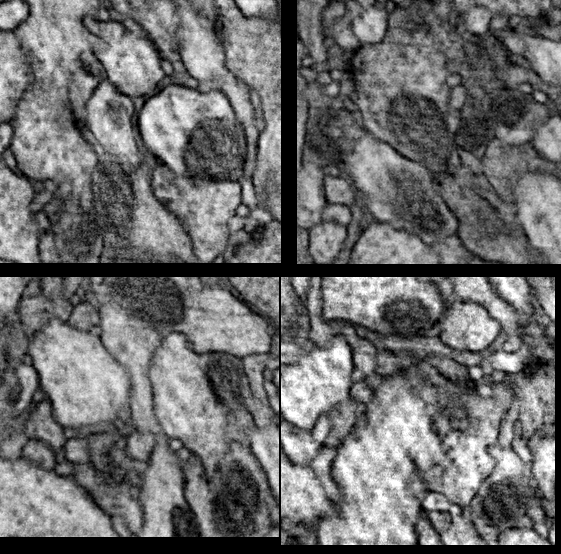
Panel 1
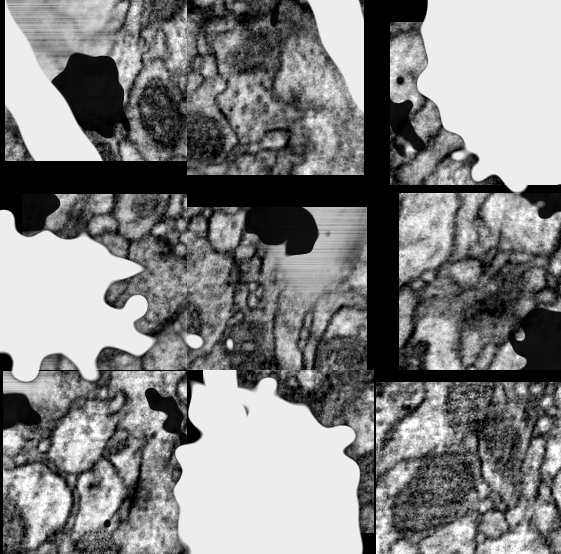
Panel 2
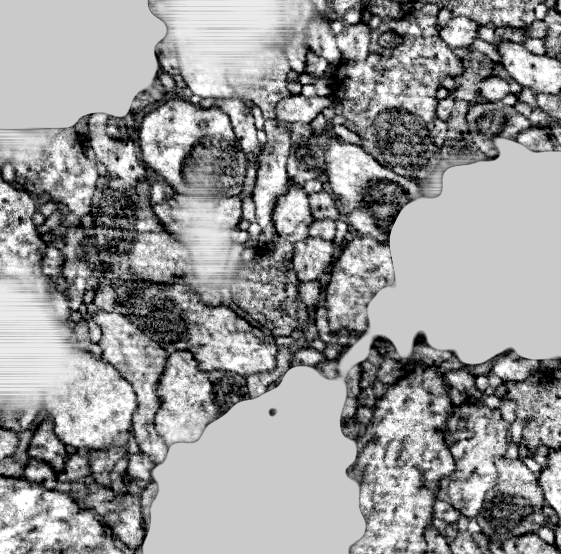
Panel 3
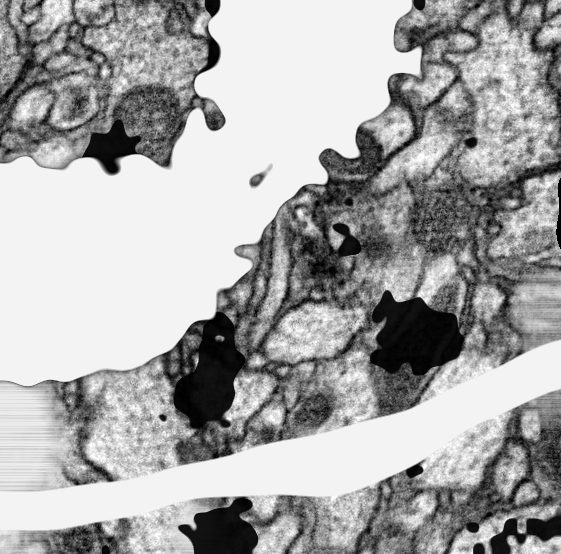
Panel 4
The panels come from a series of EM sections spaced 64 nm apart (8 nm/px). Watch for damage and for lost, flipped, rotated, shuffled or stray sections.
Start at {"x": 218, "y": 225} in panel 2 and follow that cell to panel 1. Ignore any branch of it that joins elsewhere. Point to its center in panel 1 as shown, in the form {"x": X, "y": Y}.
{"x": 371, "y": 25}

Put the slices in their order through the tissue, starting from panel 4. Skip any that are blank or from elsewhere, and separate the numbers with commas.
4, 3, 1, 2

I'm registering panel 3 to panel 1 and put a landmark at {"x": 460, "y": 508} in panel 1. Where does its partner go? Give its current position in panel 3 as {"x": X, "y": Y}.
{"x": 467, "y": 517}

